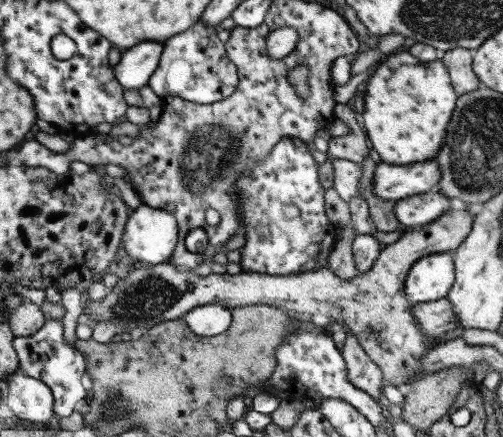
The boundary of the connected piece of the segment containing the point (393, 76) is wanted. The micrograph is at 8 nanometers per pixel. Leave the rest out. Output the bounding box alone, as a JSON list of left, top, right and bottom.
[363,51,459,165]

